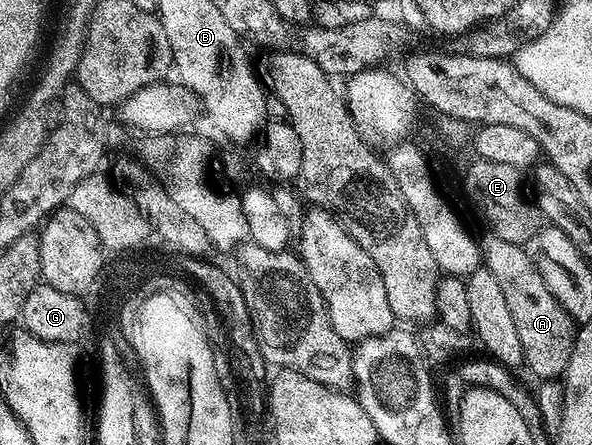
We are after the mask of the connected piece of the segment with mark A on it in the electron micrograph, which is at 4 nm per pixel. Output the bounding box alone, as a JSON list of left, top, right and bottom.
[479,231,576,379]

